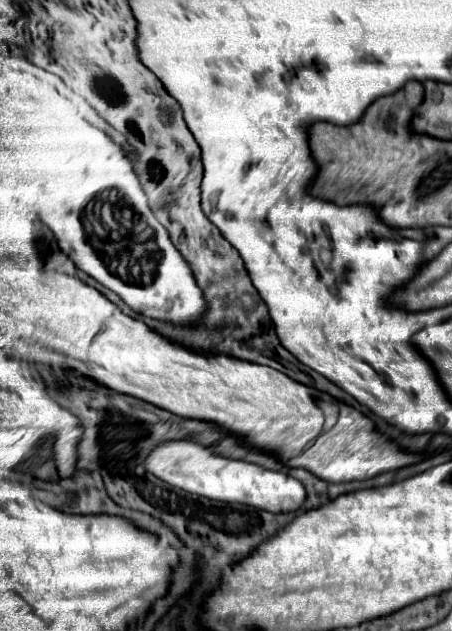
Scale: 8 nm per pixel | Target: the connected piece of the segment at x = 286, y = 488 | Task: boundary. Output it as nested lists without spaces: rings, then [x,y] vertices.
[[[173,441],[173,443],[159,445],[159,449],[155,449],[147,457],[145,465],[147,465],[147,471],[151,471],[155,477],[159,477],[161,481],[181,491],[195,493],[215,501],[239,501],[251,507],[263,507],[263,511],[269,511],[269,513],[295,511],[301,507],[305,499],[303,485],[291,475],[269,473],[259,465],[225,459],[193,441]]]

